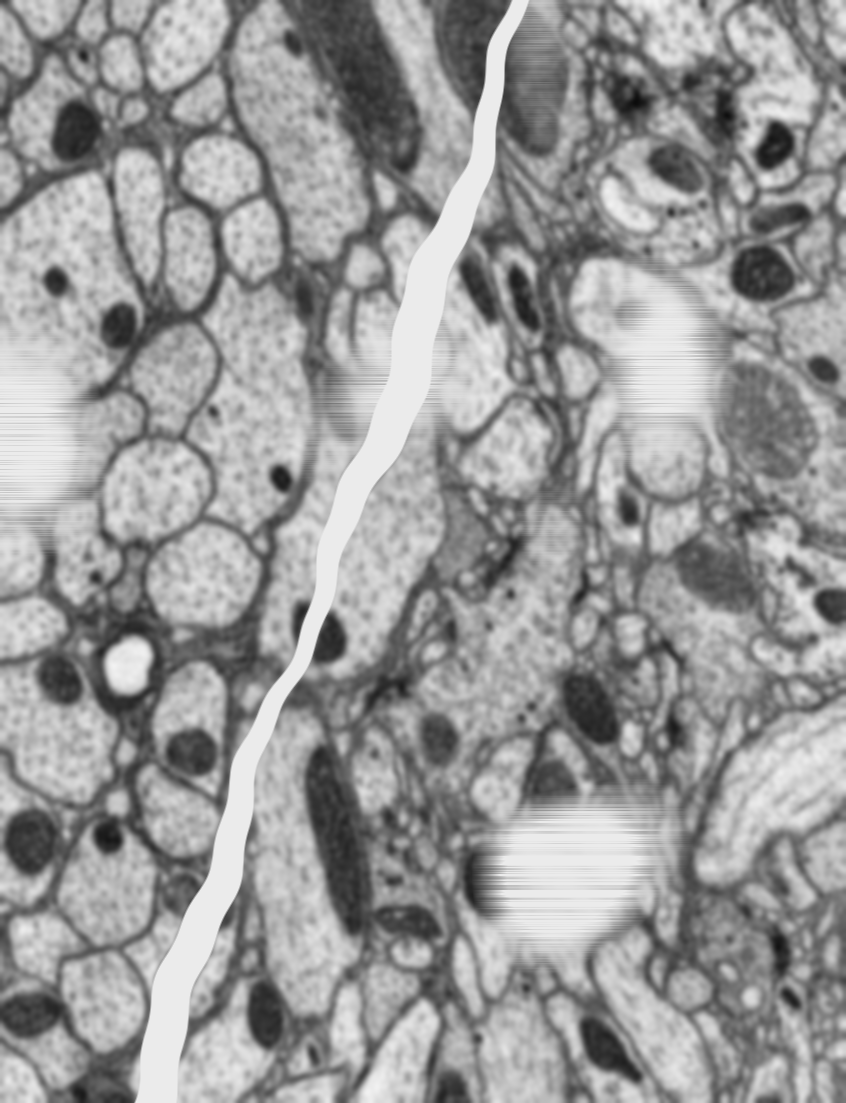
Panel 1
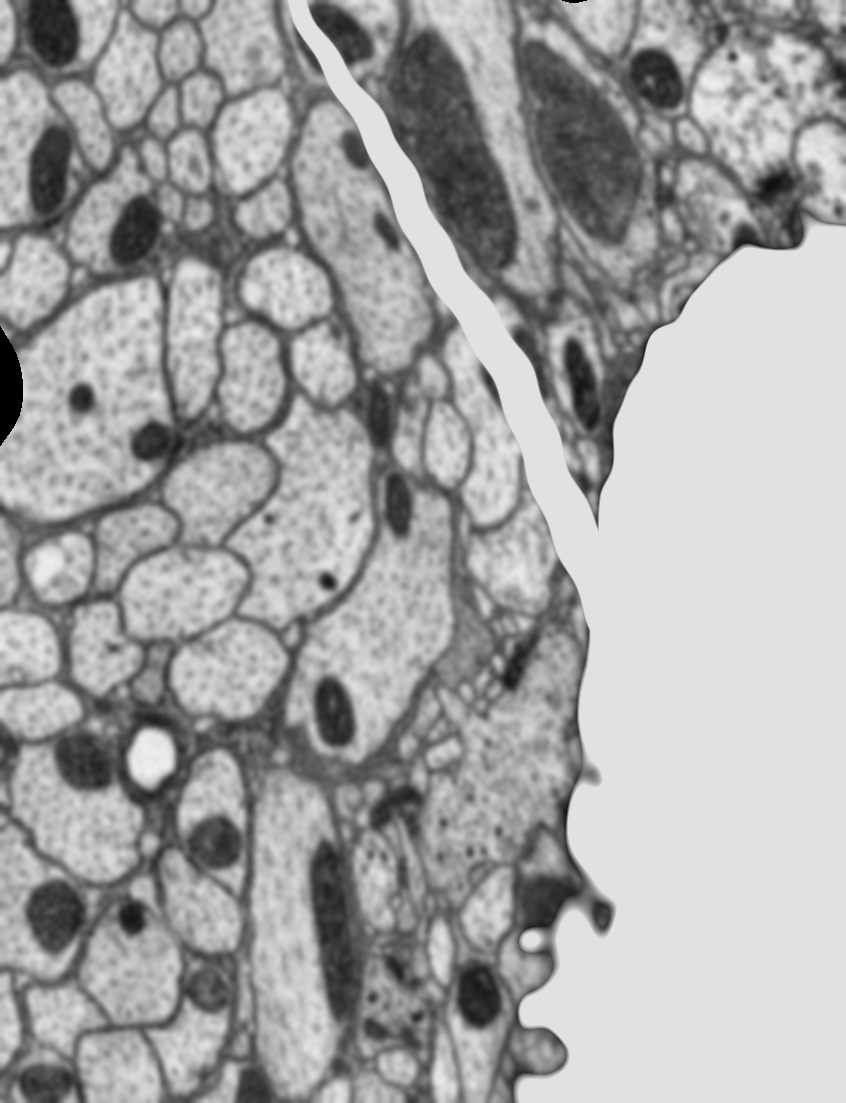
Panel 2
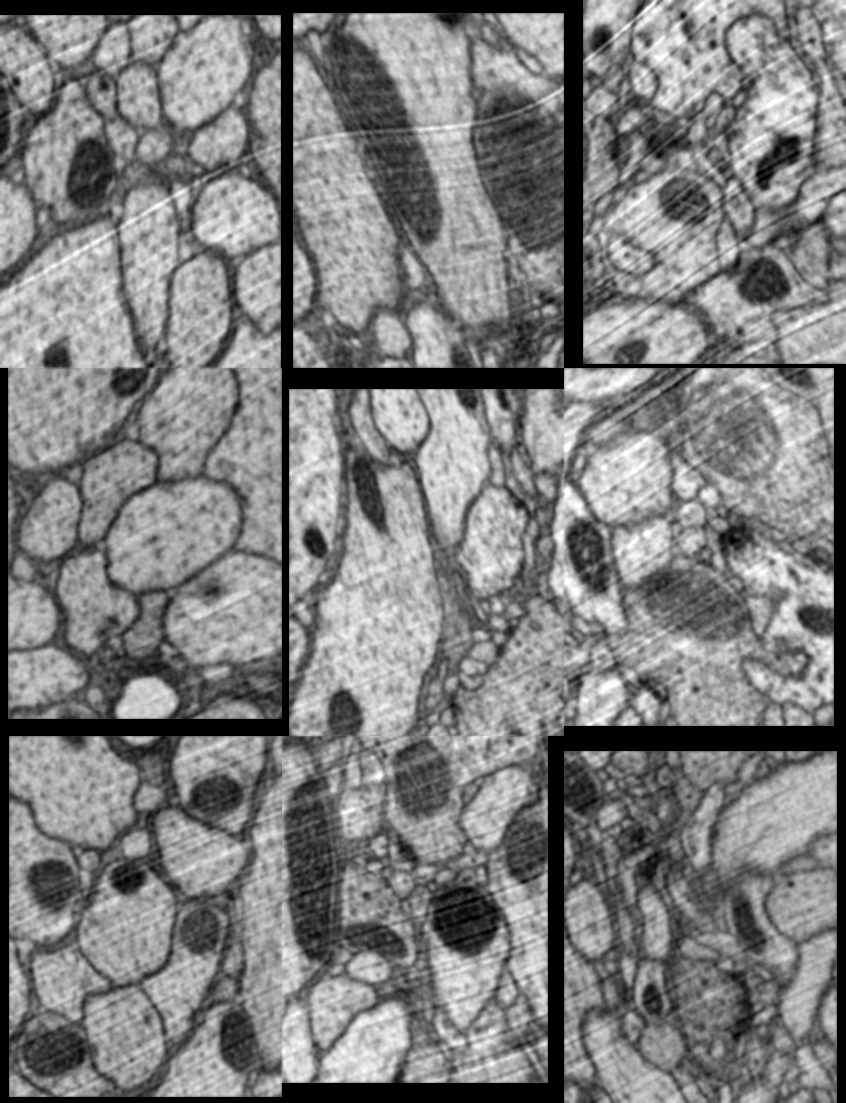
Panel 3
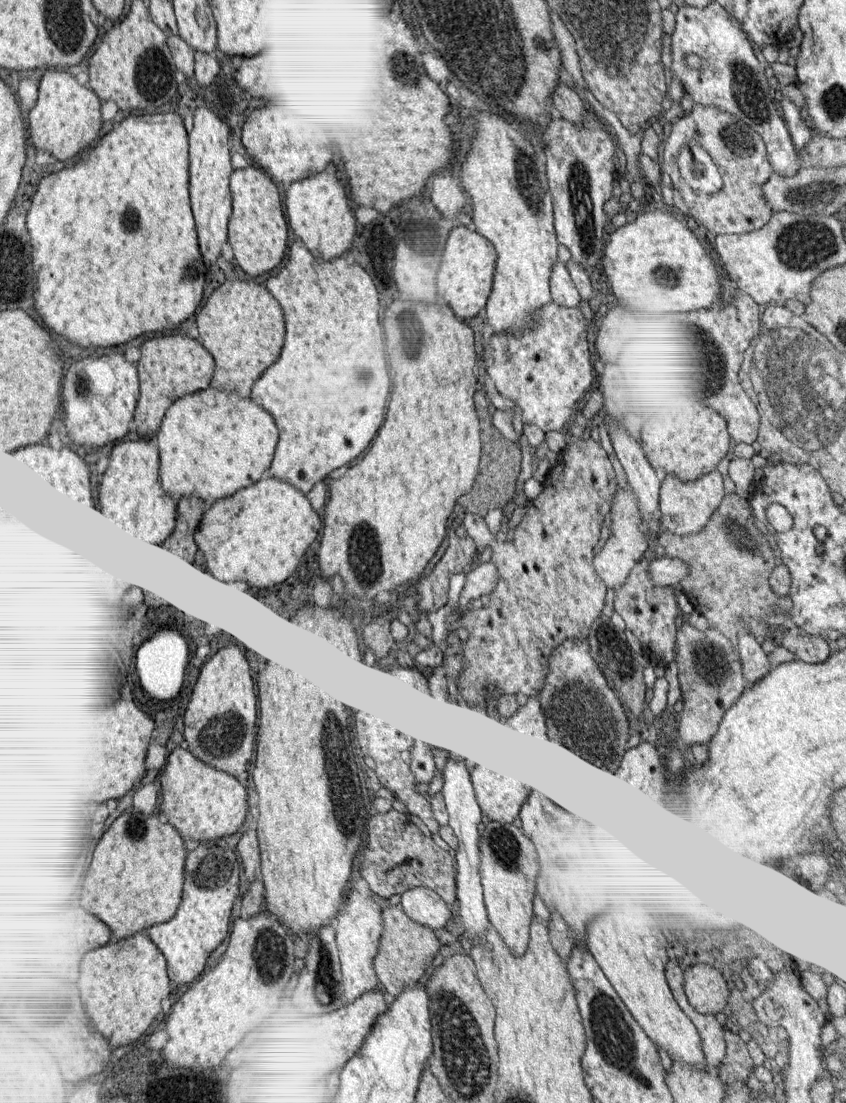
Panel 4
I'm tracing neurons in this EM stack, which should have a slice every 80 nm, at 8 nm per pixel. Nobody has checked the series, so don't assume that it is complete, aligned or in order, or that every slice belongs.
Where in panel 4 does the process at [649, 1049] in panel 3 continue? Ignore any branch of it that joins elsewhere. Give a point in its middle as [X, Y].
[706, 989]

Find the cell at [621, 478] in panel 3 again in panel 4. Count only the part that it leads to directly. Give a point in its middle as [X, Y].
[686, 440]

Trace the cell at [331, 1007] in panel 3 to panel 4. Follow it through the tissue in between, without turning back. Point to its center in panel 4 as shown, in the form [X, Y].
[409, 943]

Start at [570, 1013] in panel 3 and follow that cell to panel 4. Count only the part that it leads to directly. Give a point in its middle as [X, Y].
[588, 728]

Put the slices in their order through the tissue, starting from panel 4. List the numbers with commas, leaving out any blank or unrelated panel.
4, 2, 1, 3

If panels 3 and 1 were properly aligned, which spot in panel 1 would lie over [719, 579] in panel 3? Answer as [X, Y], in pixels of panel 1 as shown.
[736, 557]

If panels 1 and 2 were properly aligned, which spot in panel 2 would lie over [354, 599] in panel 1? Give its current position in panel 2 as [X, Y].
[360, 688]

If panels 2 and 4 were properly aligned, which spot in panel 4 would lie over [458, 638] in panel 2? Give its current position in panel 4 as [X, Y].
[486, 463]

